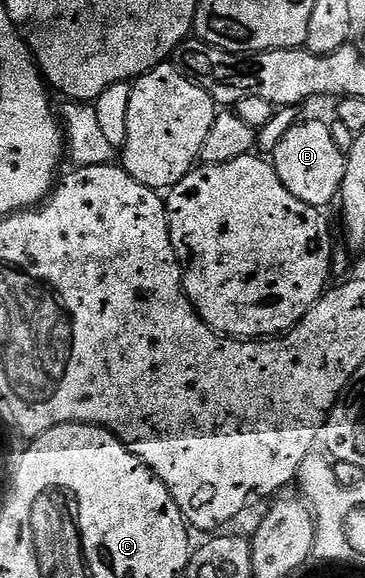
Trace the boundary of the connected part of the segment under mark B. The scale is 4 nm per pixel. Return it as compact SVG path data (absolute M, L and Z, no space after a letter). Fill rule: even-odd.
M316 119L297 121L282 141L278 141L276 150L271 152L270 162L276 168L278 177L298 201L311 207L327 208L327 203L337 202L340 186L344 180L345 152L334 145L333 128L319 123Z

